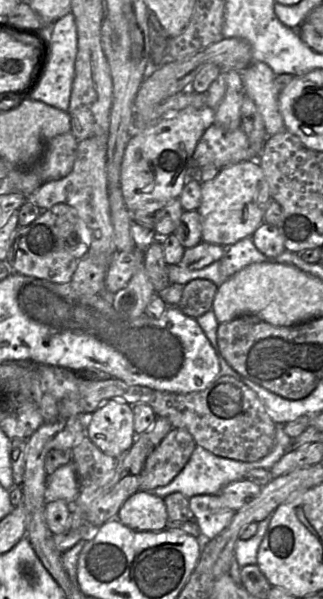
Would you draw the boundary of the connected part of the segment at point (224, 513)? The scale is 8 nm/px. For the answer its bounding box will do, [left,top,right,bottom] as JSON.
[189,495,235,540]

